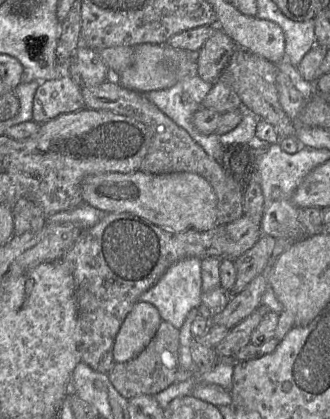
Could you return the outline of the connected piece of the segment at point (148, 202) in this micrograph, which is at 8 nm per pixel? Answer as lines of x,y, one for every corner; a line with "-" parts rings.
136,170
93,174
82,182
82,198
105,213
131,213
173,232
207,231
218,224
216,194
205,178
192,172
151,174

